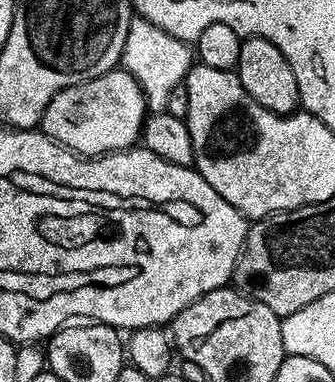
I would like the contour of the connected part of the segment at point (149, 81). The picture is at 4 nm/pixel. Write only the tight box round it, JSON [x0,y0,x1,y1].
[119,16,195,113]

